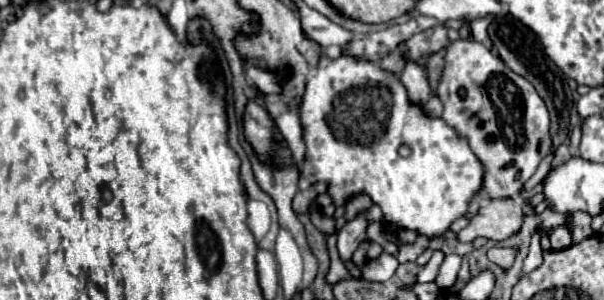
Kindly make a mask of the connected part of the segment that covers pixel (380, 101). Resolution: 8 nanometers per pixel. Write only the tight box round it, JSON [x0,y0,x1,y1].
[301,57,483,237]

